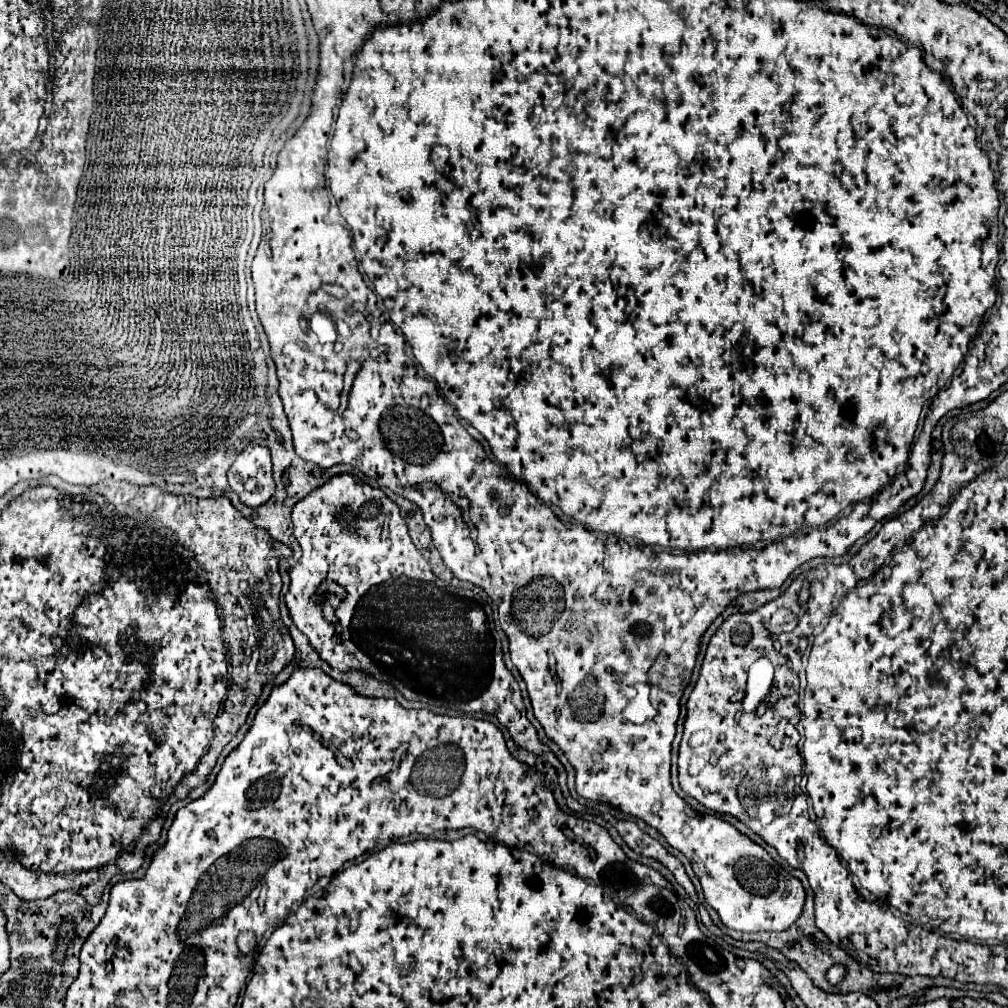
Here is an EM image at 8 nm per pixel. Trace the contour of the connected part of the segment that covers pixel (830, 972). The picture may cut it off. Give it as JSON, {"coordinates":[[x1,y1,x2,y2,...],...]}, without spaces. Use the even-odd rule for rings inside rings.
{"coordinates":[[835,963,835,965,831,965,829,969,827,969,827,981,831,983,831,985,841,985,843,983,843,979,845,979,845,973,847,973,847,969,843,967,843,965,839,965,839,963]]}

